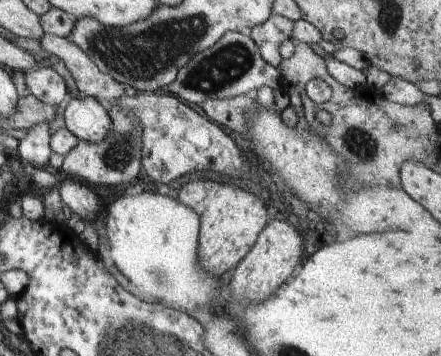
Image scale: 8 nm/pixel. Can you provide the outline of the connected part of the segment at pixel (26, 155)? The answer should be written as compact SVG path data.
M50 123L35 125L26 137L20 140L18 156L25 166L32 165L38 169L49 165L53 152L49 146L48 124Z

